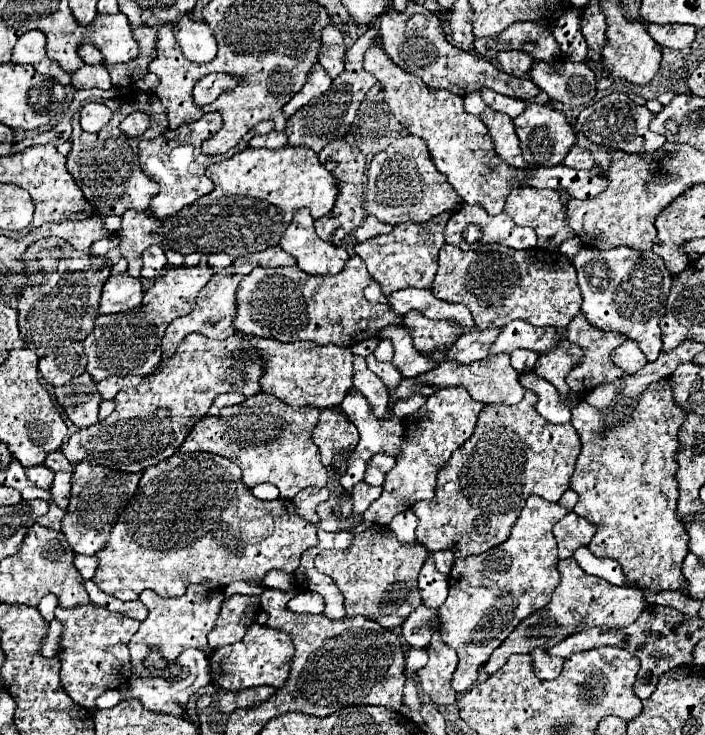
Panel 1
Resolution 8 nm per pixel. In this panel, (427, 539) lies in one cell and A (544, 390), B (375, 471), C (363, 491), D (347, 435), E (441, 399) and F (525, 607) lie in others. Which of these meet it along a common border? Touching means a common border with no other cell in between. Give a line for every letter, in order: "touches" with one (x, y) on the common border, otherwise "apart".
A: touches (541, 414)
B: apart
C: apart
D: apart
E: touches (449, 459)
F: touches (512, 528)

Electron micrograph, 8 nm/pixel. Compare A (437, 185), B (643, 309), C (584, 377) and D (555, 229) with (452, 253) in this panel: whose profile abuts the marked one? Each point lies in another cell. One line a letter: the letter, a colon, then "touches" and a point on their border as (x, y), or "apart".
A: apart
B: touches (577, 282)
C: touches (572, 318)
D: touches (546, 248)

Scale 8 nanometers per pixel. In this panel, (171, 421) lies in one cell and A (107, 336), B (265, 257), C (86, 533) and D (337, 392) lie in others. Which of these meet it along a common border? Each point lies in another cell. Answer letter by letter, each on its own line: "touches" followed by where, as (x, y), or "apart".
A: touches (156, 369)
B: touches (201, 334)
C: touches (108, 466)
D: touches (262, 357)

